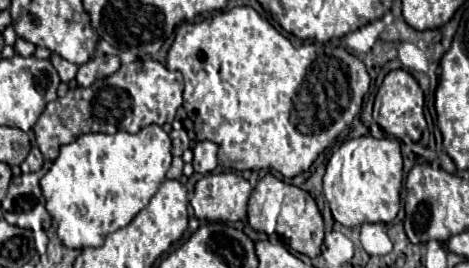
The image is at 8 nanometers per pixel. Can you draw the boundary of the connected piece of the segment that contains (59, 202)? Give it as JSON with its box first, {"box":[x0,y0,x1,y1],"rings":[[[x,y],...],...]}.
{"box":[40,125,172,249],"rings":[[[148,125],[136,135],[128,131],[118,131],[114,135],[86,133],[60,147],[60,155],[52,161],[52,167],[40,179],[40,189],[46,199],[52,223],[56,225],[60,243],[70,249],[100,247],[108,233],[126,227],[136,217],[136,213],[148,205],[160,183],[166,179],[166,171],[172,163],[170,147],[170,137],[160,125]]]}

